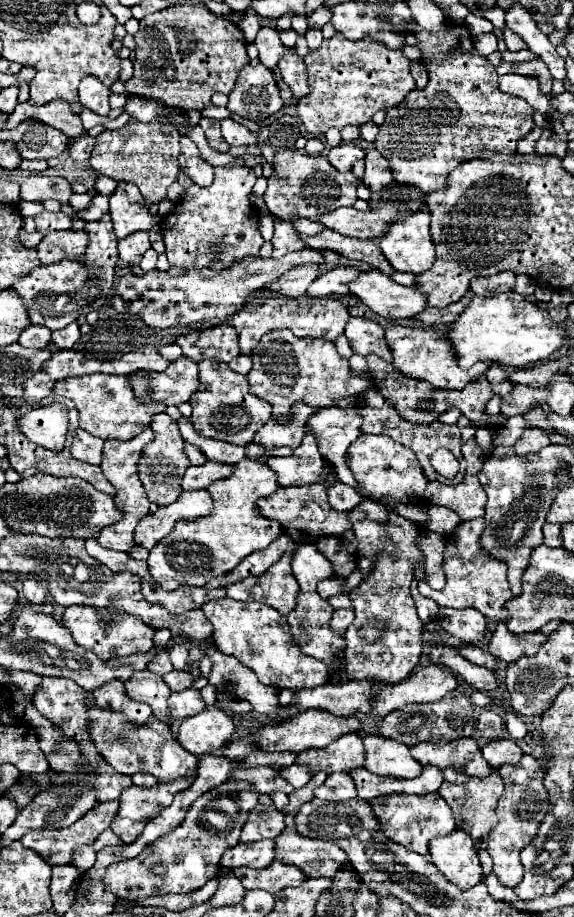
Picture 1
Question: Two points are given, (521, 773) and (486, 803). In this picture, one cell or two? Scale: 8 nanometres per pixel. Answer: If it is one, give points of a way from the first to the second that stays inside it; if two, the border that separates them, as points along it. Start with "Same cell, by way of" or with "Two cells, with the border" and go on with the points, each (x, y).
Two cells, with the border (486, 849), (489, 833), (499, 822), (496, 812), (497, 803), (505, 788), (504, 781), (500, 774), (497, 773), (497, 769)

